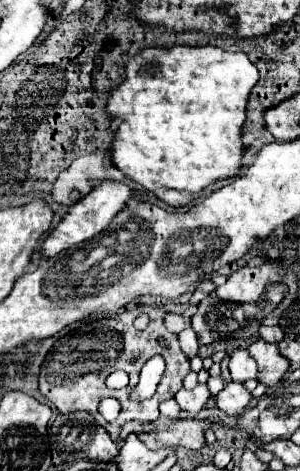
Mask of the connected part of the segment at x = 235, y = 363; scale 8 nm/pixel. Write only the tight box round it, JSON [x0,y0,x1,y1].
[229,349,257,383]

